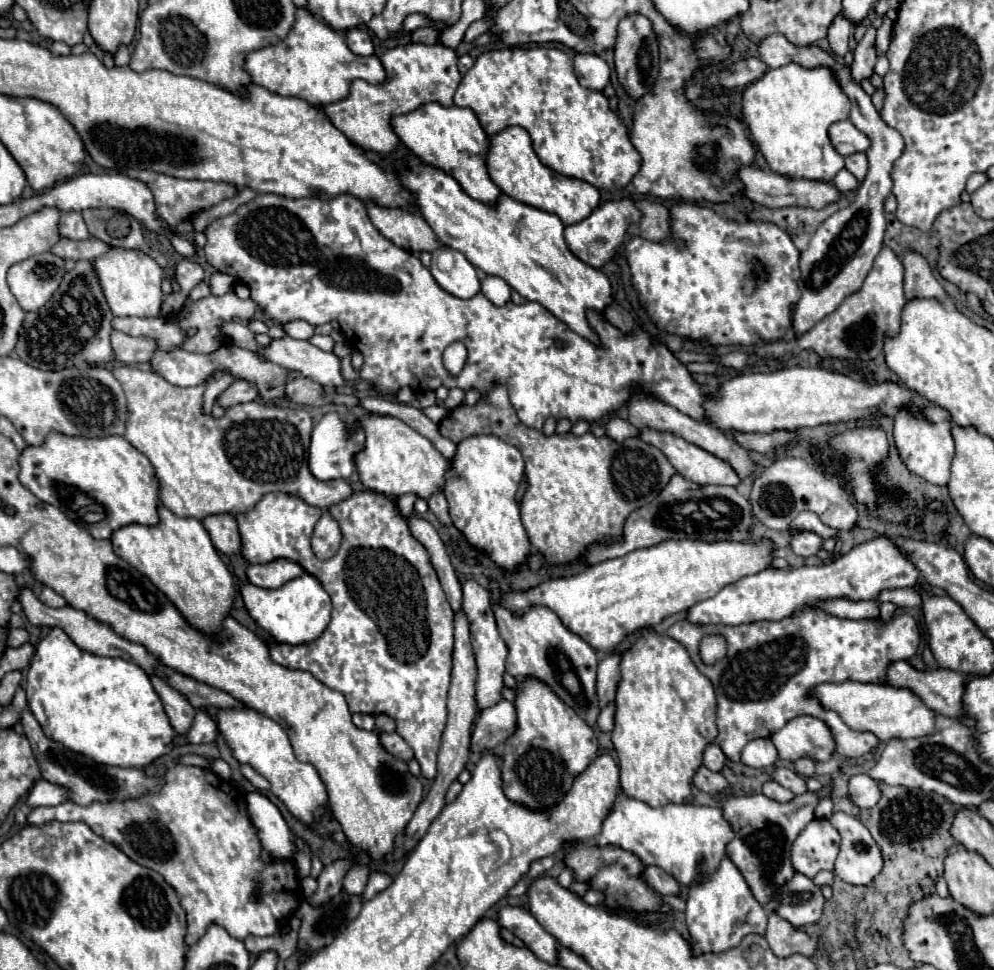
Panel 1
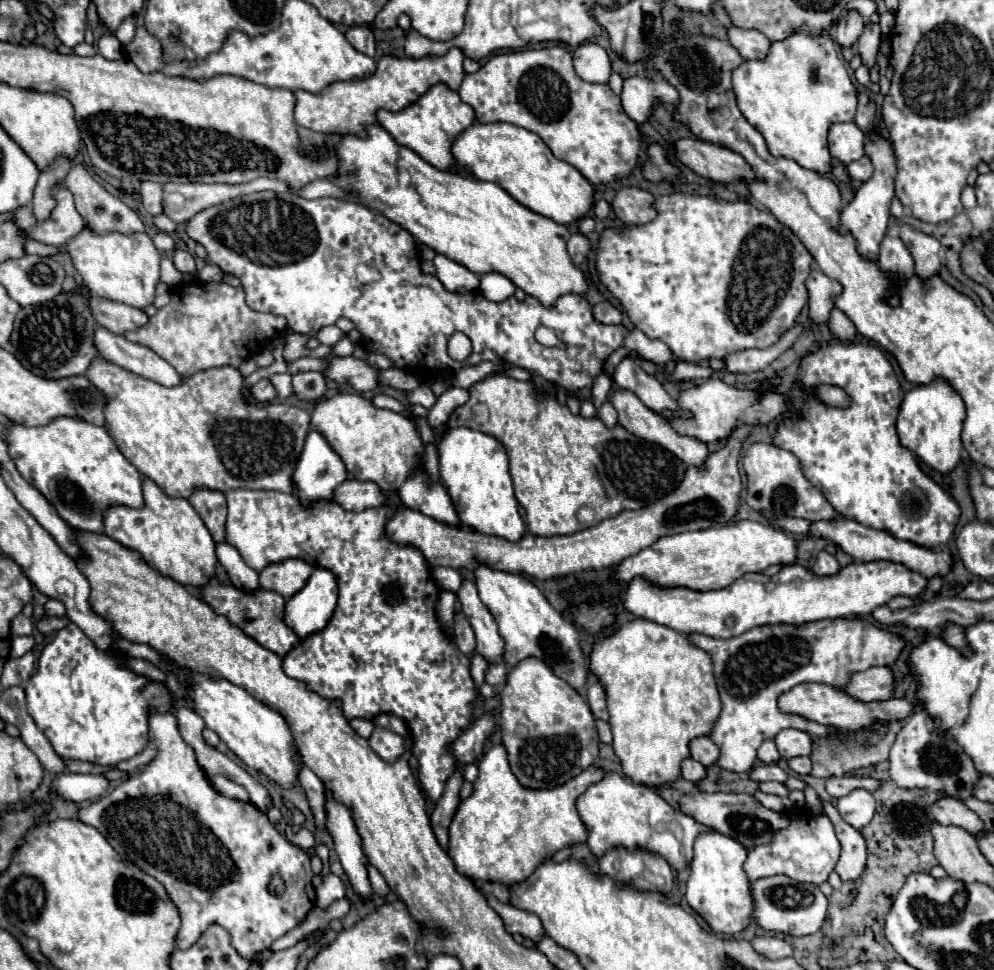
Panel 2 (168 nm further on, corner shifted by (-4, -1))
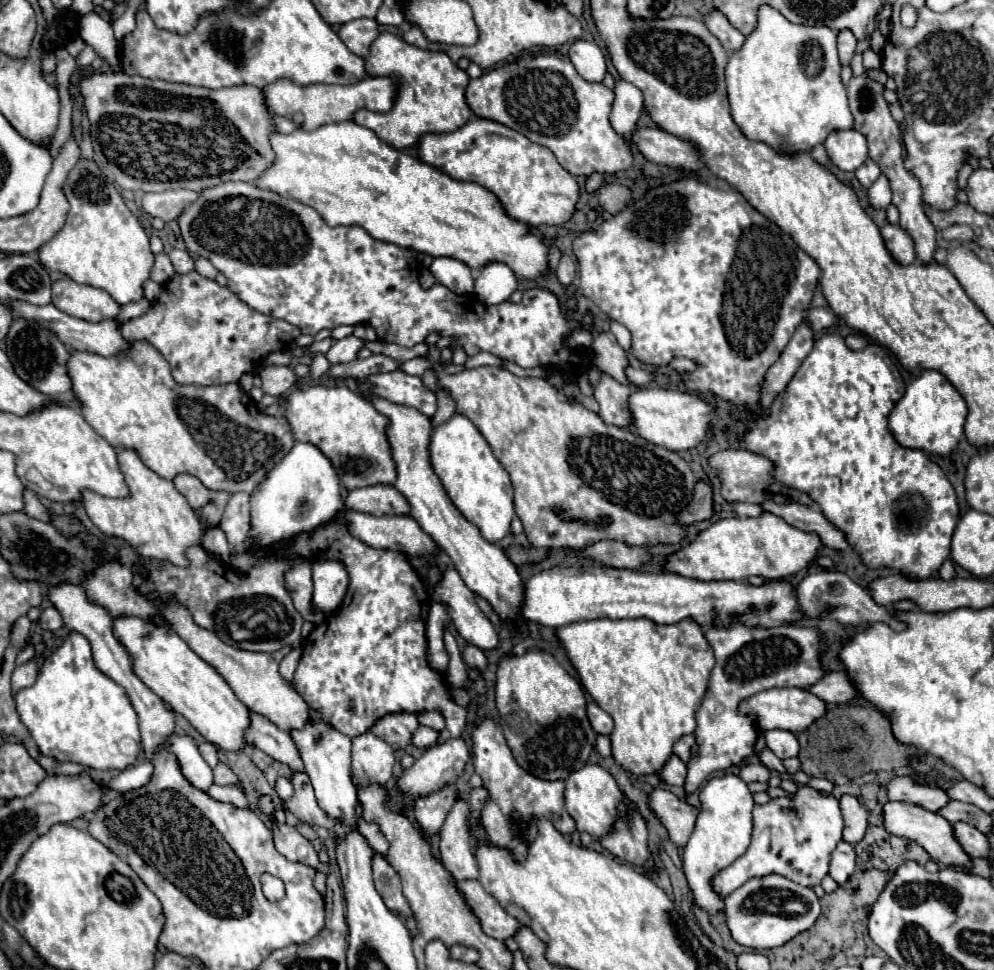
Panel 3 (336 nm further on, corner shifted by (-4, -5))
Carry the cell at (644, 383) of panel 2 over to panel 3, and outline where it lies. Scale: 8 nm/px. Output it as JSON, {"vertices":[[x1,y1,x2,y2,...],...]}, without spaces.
{"vertices":[[600,332,596,334,592,346,590,346,590,352,594,356,594,364,606,372,608,376,616,378,618,382,624,382,632,388,638,388,636,384,632,384,628,378,626,378,626,368,630,366,628,364,628,356,626,352,618,346,614,334,610,332]]}

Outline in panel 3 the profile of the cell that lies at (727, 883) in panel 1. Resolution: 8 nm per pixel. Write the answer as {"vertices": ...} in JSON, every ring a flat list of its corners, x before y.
{"vertices":[[724,774,720,778,710,780,704,786,704,790,700,792,700,802,702,802,700,816,684,848,682,868,688,878,694,904,706,910,708,914,716,914,716,912,724,912,724,898,720,898,720,894,712,890,712,878,724,866,730,866,736,858,740,858,746,852,752,834,754,800,746,782,742,782,736,774]]}

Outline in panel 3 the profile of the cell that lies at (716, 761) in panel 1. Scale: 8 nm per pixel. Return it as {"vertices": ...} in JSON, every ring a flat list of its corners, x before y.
{"vertices":[[694,734,682,736,682,738,674,744,674,754,676,754,678,758,682,758,684,762,688,762,688,760,692,758,692,746,694,746,694,742,696,742]]}

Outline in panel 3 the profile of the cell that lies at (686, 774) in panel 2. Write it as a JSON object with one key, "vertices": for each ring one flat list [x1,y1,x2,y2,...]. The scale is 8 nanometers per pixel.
{"vertices":[[670,756,670,760,666,762,666,766,662,768,660,772,660,778,672,786,682,786,684,784,684,778,688,774,688,766,686,762,682,762,680,758,676,756]]}

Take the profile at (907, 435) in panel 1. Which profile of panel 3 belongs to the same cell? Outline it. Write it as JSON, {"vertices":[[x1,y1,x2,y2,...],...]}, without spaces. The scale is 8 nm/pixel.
{"vertices":[[924,370,906,388,906,394,890,414,890,432,900,446,910,450,922,450,934,456,948,456,956,450,966,420,966,402,960,392,936,370]]}

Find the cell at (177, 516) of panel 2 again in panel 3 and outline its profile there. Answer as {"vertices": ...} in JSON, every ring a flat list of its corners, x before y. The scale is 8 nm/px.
{"vertices":[[118,450,118,462,126,484,130,486,130,498,104,498,96,492,84,492,82,504,88,518,106,536,124,538,124,542,128,542,128,546,144,558,170,562,174,566,188,566,186,550,190,546,200,546,204,538,204,526,196,512,174,488,174,482,156,476,132,450]]}

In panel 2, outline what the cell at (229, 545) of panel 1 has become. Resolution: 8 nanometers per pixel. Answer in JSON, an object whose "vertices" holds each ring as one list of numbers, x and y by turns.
{"vertices":[[196,488,188,502,194,506,194,510,204,520,206,528,210,530,212,538,216,542,224,542,224,524,226,524,226,496,218,490,206,490]]}

